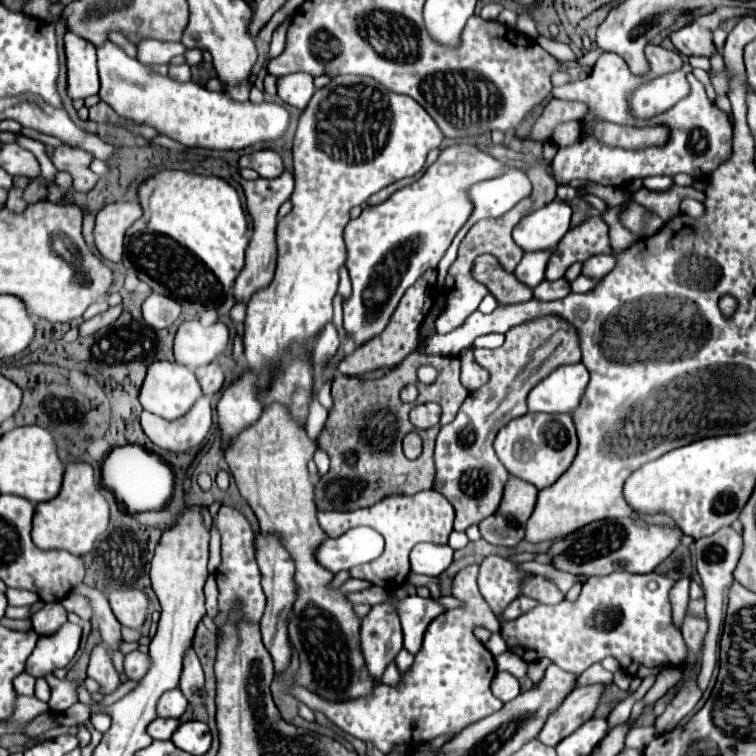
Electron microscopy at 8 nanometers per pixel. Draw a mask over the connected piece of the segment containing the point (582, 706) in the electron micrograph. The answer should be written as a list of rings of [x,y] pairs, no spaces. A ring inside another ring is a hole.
[[[605,684],[575,688],[559,706],[559,710],[549,716],[547,724],[543,726],[537,738],[547,746],[557,746],[563,738],[573,734],[583,722],[587,722],[595,714],[603,692],[605,692]]]

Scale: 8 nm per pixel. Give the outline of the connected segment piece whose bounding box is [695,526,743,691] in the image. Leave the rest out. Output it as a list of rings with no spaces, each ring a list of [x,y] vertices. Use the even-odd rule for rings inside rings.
[[[723,526],[723,528],[717,530],[715,534],[705,536],[705,538],[699,538],[699,540],[695,542],[695,558],[697,558],[695,566],[697,566],[697,572],[699,572],[699,576],[701,576],[701,584],[703,584],[703,588],[705,588],[708,620],[708,631],[704,637],[701,671],[697,679],[697,685],[701,691],[707,689],[717,665],[718,641],[723,622],[723,602],[730,585],[734,581],[733,572],[735,566],[737,566],[737,562],[739,562],[739,556],[741,556],[741,546],[743,546],[741,534],[737,534],[731,526]]]

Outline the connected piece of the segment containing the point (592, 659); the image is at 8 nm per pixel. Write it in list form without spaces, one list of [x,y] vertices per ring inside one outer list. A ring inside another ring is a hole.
[[[613,572],[607,576],[589,576],[583,582],[581,594],[575,602],[563,600],[555,606],[537,606],[531,612],[515,618],[501,620],[501,636],[507,644],[507,650],[515,652],[525,662],[535,662],[539,658],[551,658],[559,668],[581,674],[591,664],[603,660],[605,656],[615,656],[623,670],[629,674],[645,672],[659,674],[667,666],[681,666],[687,656],[687,646],[681,632],[671,624],[671,604],[665,594],[665,576],[651,574],[631,574],[631,572]]]

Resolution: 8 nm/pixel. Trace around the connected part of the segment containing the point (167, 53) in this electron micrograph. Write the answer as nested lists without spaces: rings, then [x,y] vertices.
[[[143,40],[137,44],[139,60],[147,66],[161,66],[169,64],[173,56],[185,54],[185,46],[181,42],[159,42],[159,40]]]

